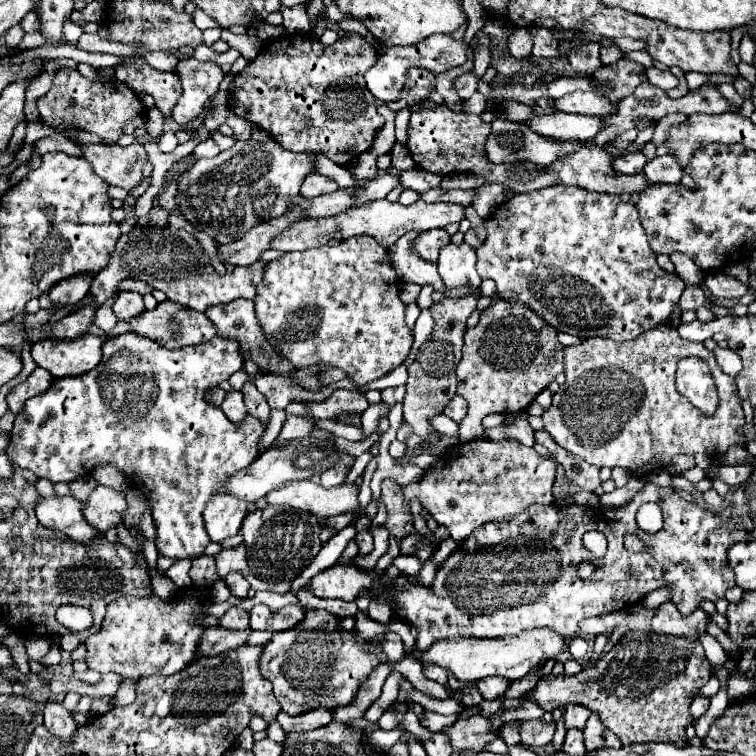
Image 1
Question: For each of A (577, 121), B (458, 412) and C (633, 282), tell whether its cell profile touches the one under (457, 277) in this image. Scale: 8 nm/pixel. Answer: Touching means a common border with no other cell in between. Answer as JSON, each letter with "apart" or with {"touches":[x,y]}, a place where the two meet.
{"A":"apart","B":"apart","C":{"touches":[475,266]}}

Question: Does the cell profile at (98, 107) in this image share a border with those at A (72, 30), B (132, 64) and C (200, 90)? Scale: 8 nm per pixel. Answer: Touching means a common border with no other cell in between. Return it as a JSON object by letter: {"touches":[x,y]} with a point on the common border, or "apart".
{"A":"apart","B":{"touches":[127,85]},"C":"apart"}

